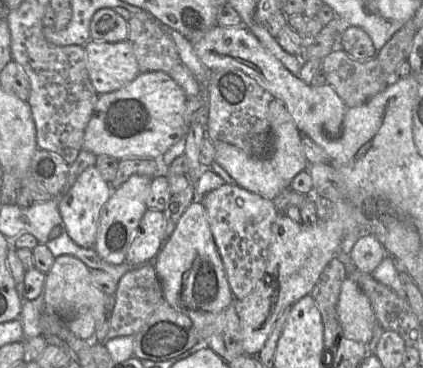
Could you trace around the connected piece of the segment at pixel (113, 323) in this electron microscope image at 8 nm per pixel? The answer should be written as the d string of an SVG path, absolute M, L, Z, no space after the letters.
M147 262L140 266L134 266L126 272L117 282L117 288L112 298L113 308L105 340L126 335L133 337L163 298L161 283L153 263Z

